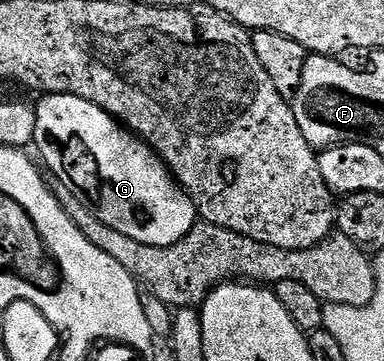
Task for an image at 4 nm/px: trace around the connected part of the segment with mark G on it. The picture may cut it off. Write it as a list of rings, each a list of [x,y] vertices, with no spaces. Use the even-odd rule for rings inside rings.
[[[49,93],[42,99],[45,100],[41,104],[36,104],[37,120],[33,122],[33,143],[41,154],[40,162],[57,174],[57,183],[67,185],[75,195],[81,196],[104,223],[111,225],[111,229],[119,229],[140,243],[168,245],[187,237],[189,231],[197,226],[199,216],[191,197],[173,178],[169,166],[144,139],[122,126],[99,105],[77,95]]]

